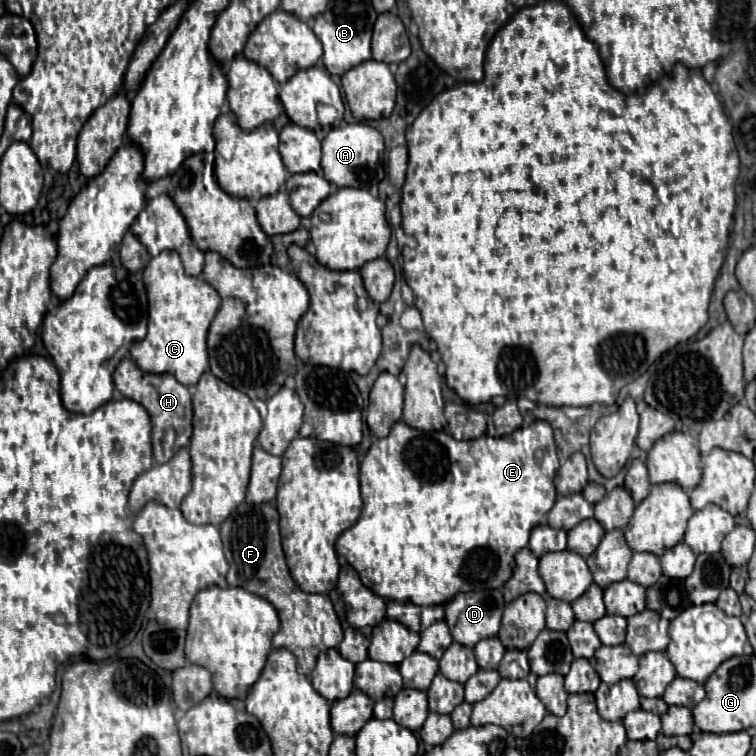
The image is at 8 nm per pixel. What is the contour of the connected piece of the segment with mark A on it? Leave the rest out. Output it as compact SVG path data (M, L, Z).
M362 122L340 124L332 128L322 140L321 168L324 170L324 178L340 188L352 186L372 190L384 176L382 154L384 154L384 138L376 128Z

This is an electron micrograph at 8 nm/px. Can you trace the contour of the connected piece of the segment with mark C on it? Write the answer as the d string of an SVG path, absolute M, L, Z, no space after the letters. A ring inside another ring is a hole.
M166 250L158 258L150 260L150 264L144 268L144 284L148 292L148 334L144 340L132 344L130 354L138 364L138 368L142 368L144 372L172 374L180 384L194 386L200 380L200 376L210 368L206 336L222 300L218 292L210 288L210 284L206 284L206 280L184 274L182 260L174 250Z

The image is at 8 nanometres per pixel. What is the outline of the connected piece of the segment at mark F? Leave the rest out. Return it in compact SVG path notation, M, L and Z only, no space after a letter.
M244 502L224 520L220 532L224 542L224 554L230 566L230 572L226 576L228 586L246 588L248 592L266 598L278 610L280 630L274 636L272 644L276 648L288 648L290 652L294 652L294 656L298 658L298 672L310 676L310 672L316 666L318 654L328 648L336 648L342 642L344 632L330 598L318 594L306 594L292 580L280 546L276 504Z

